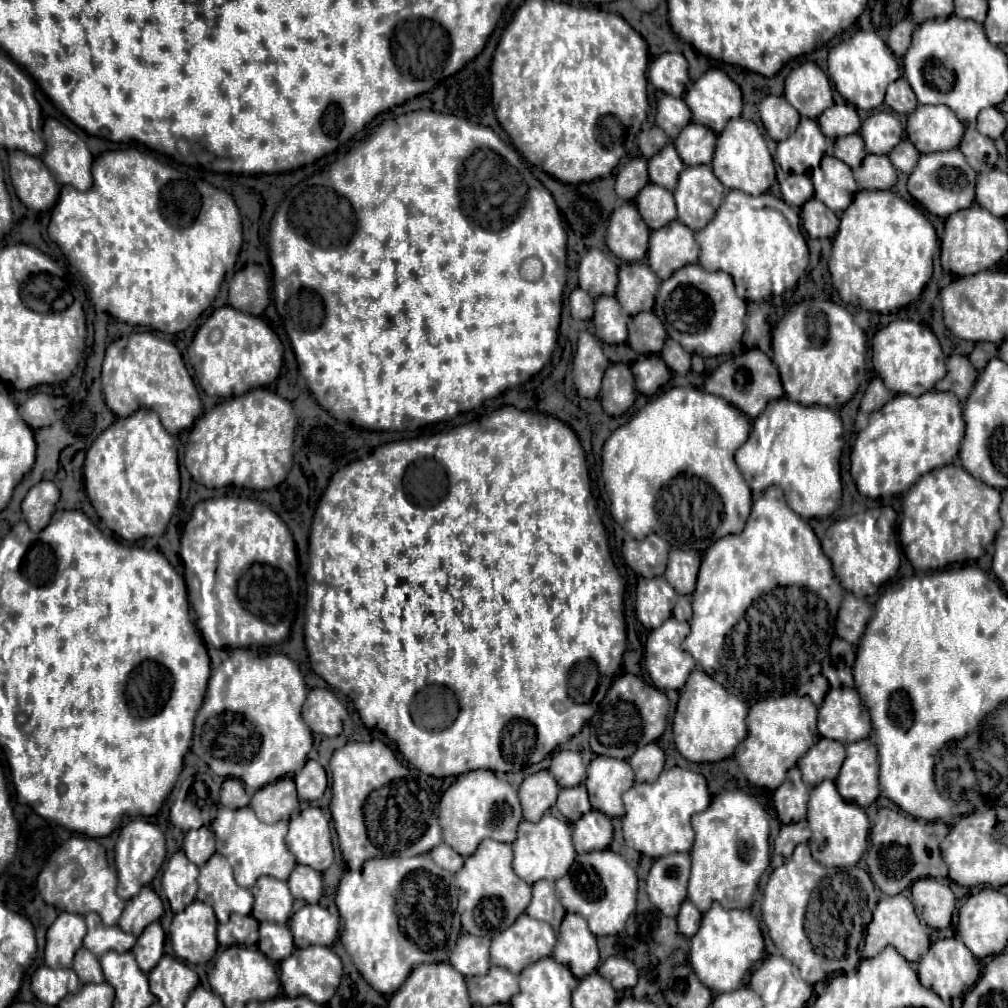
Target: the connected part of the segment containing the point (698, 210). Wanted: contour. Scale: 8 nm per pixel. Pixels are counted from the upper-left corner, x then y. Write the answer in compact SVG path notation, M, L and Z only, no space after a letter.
M688 166L674 188L678 220L692 230L702 230L716 214L726 188L710 166Z

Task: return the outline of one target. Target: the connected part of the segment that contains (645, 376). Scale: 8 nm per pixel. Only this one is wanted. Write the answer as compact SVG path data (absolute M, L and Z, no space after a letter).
M656 354L642 356L632 364L632 374L636 380L636 390L642 394L656 394L668 380L670 370L664 364L664 360Z

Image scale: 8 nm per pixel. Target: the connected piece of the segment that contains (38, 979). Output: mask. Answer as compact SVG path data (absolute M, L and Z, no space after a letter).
M40 966L32 976L32 992L44 1004L56 1006L68 992L68 970Z

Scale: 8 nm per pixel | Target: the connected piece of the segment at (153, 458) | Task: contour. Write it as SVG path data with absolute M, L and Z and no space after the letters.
M142 408L132 416L116 420L110 428L106 428L86 452L84 482L86 494L94 510L104 520L104 524L121 539L134 542L146 536L164 534L172 514L179 506L181 484L178 452L172 442L172 436L162 428L158 414L154 410Z

